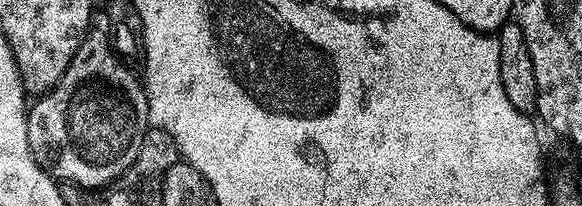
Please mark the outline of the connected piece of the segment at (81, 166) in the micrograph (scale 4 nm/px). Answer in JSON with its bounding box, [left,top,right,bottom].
[26,29,148,189]

